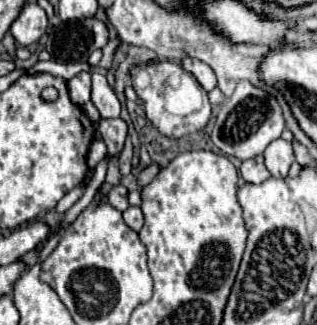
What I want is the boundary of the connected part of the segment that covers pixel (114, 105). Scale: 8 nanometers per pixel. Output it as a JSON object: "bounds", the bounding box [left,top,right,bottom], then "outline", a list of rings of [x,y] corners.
{"bounds":[92,71,120,119],"outline":[[[98,71],[92,73],[92,103],[100,111],[100,119],[112,119],[120,115],[120,101],[108,85],[106,75]]]}

